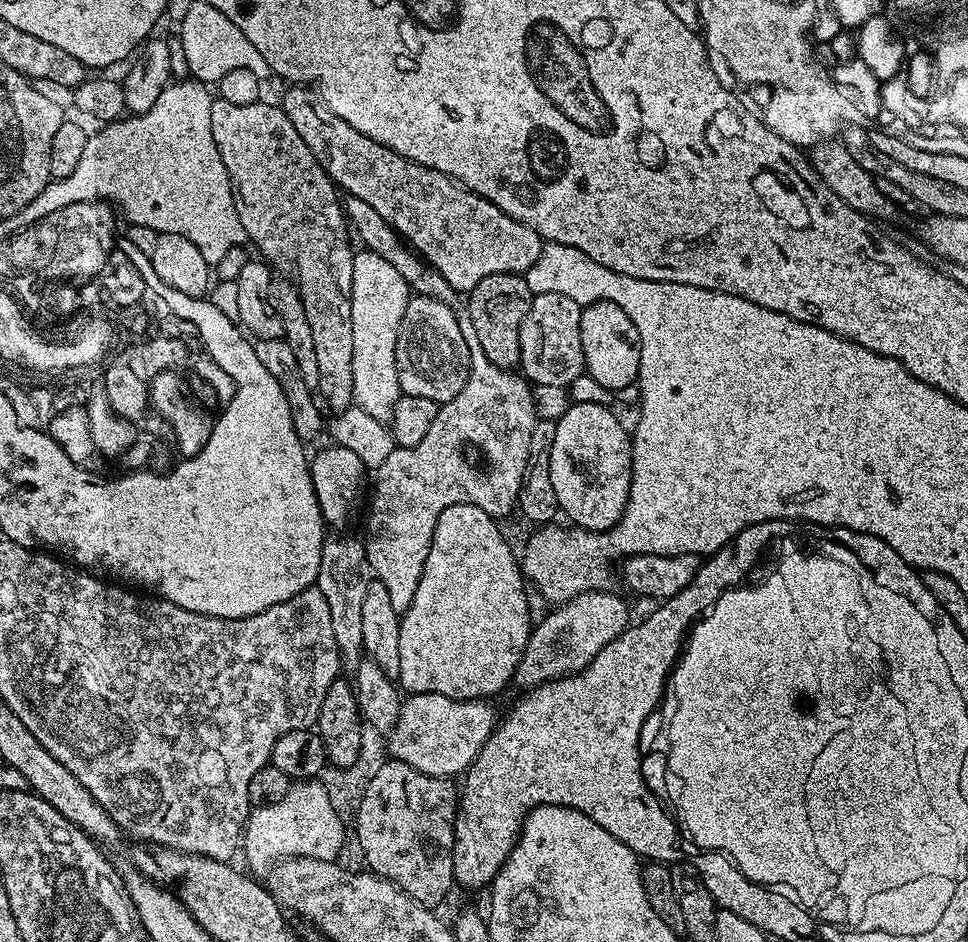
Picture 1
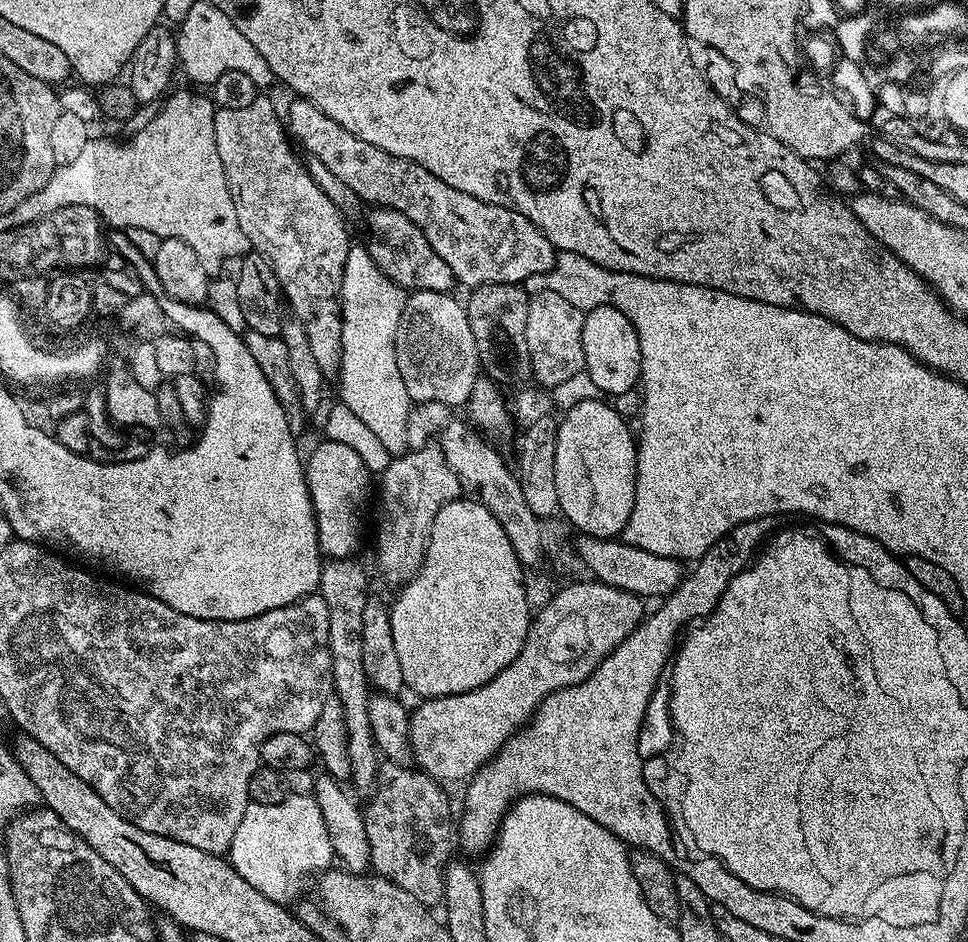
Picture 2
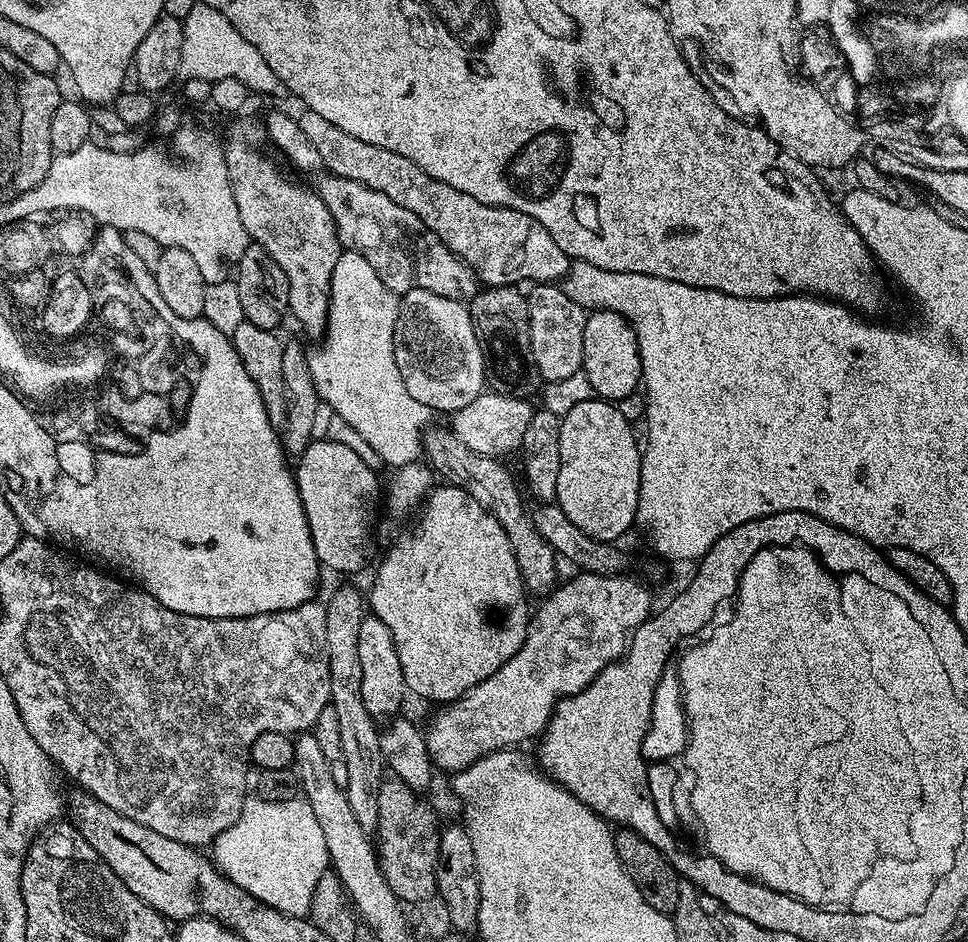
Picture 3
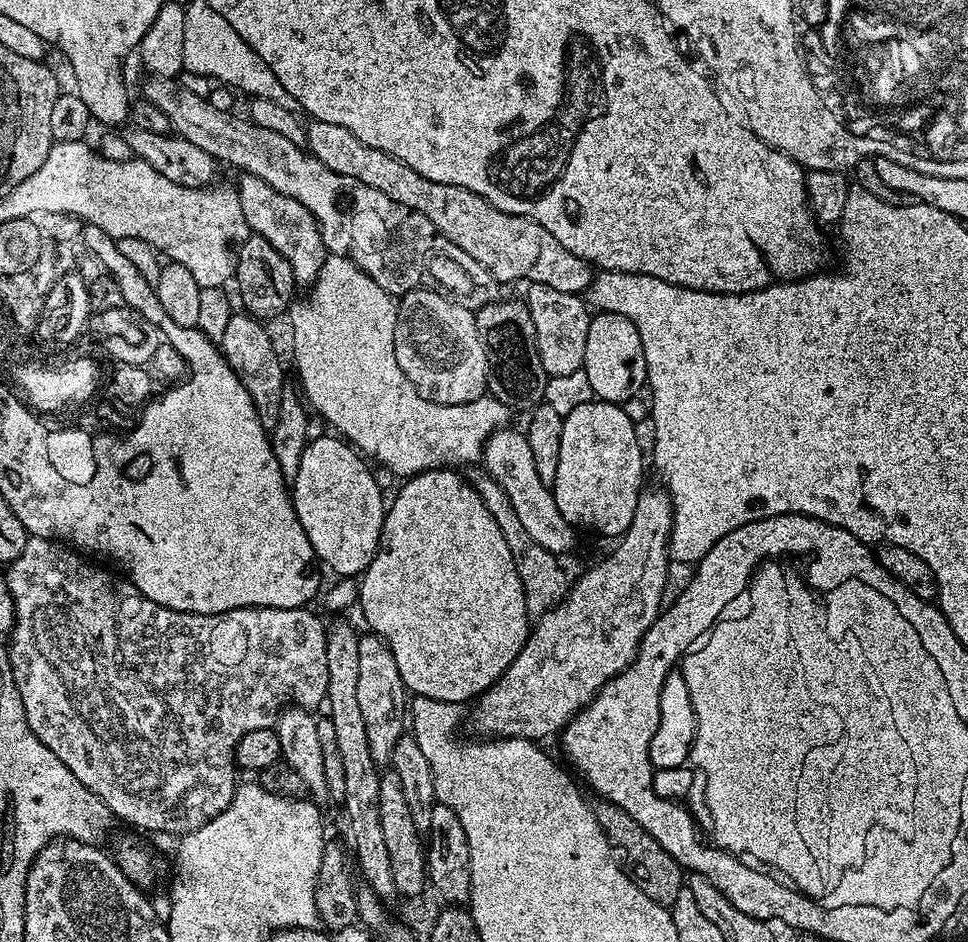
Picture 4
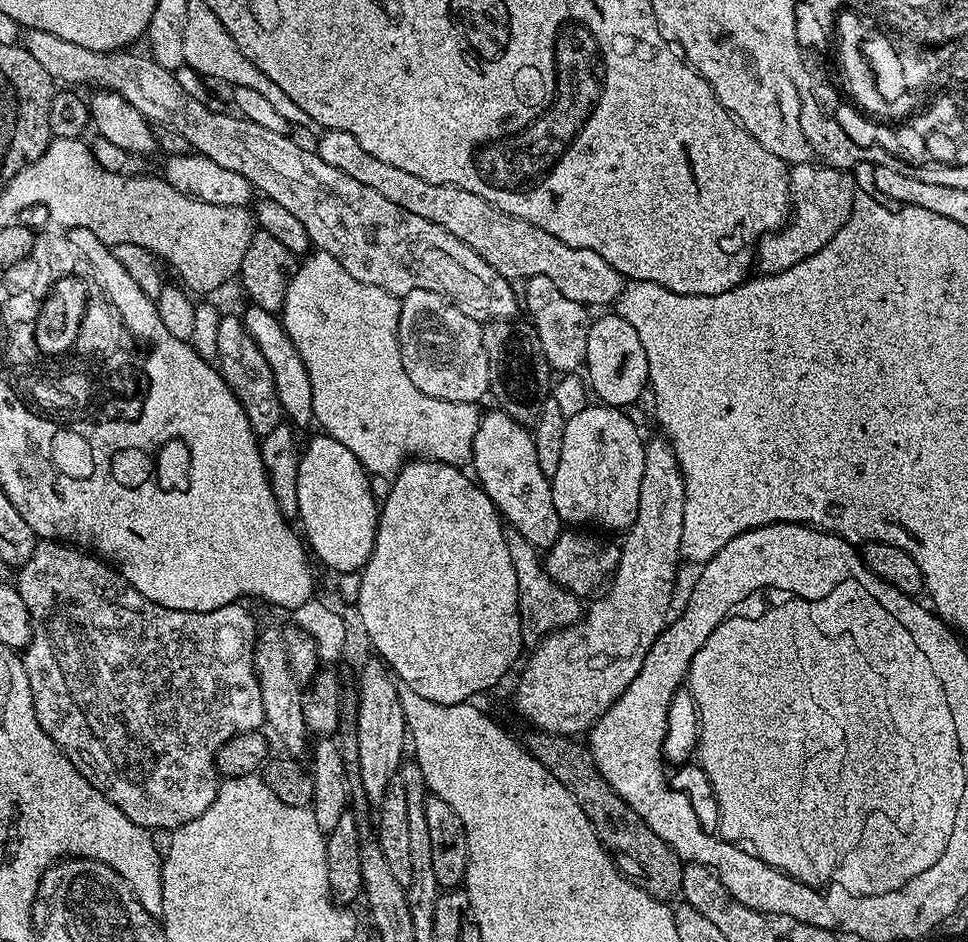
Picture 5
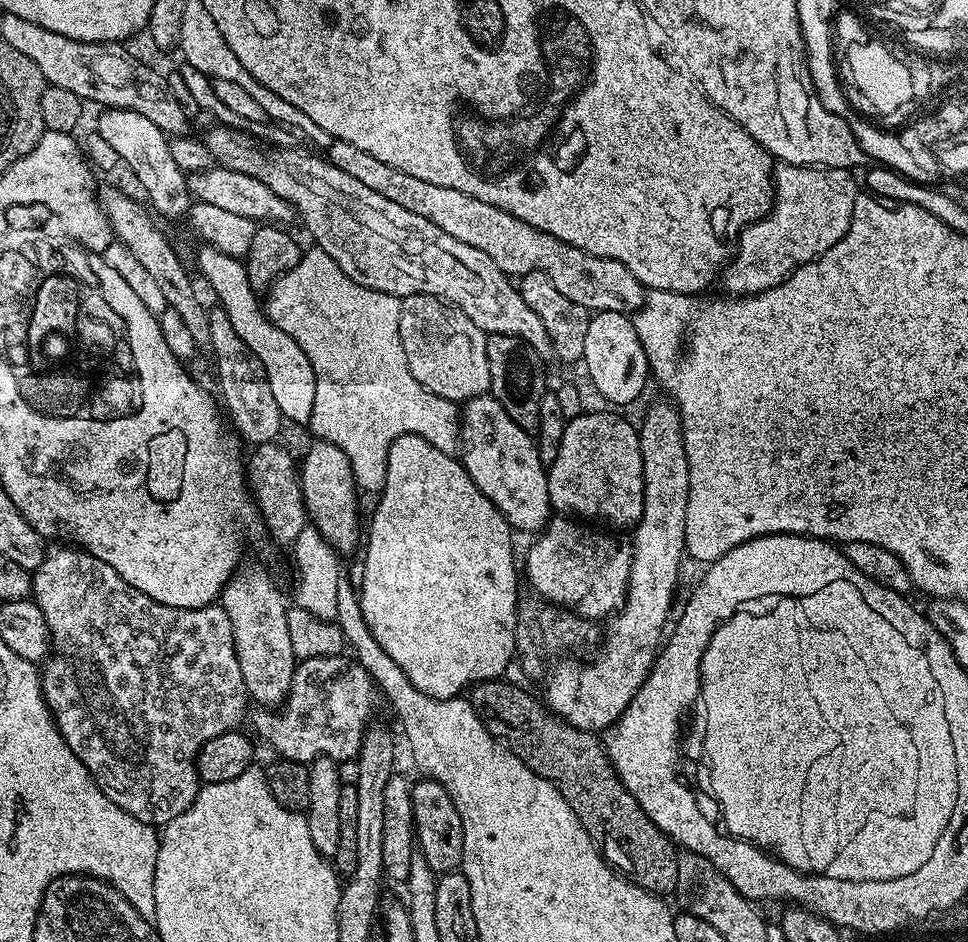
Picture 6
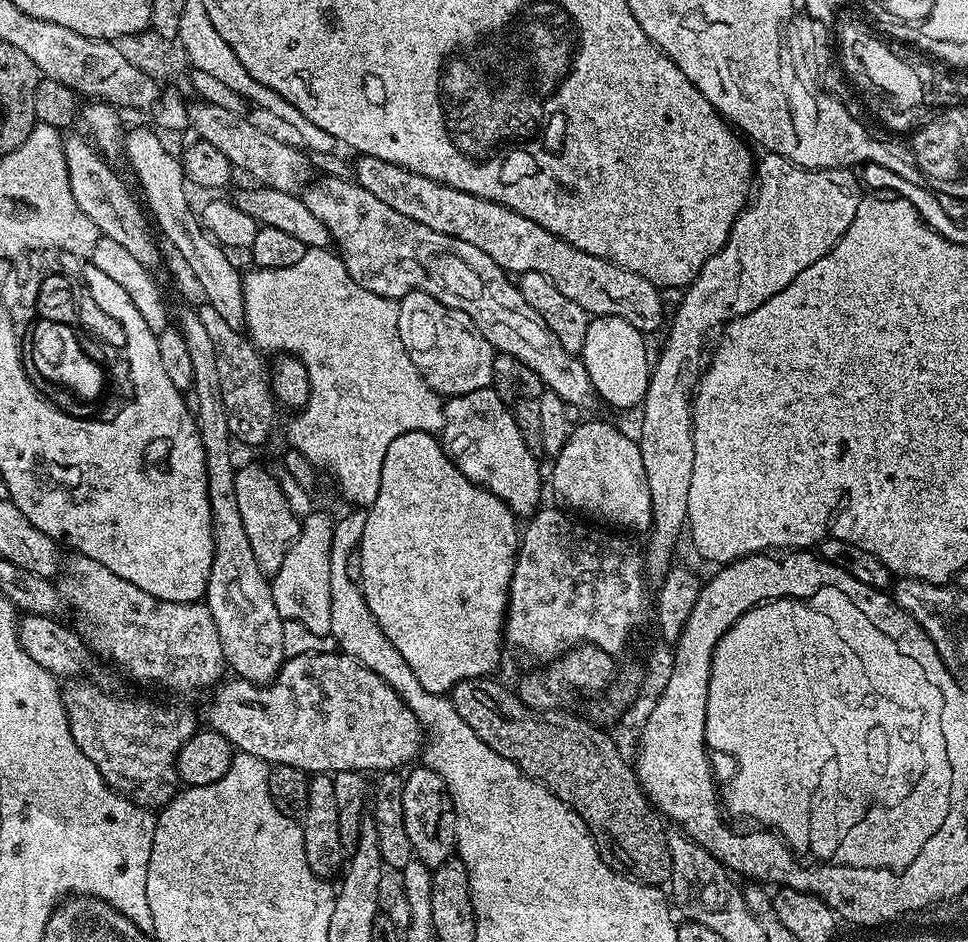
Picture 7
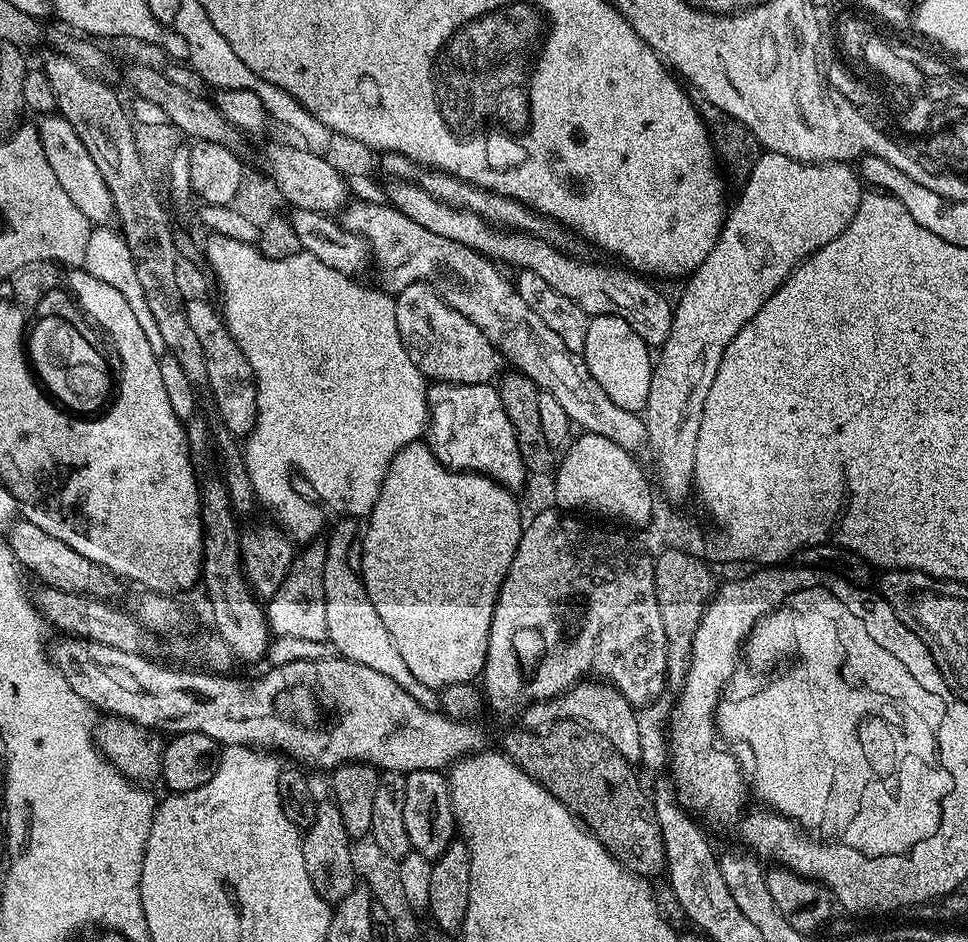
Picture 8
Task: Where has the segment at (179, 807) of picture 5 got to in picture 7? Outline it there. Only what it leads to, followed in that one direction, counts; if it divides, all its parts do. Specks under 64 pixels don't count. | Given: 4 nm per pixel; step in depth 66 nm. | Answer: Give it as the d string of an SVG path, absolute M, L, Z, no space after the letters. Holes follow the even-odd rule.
M76 554L73 560L63 565L58 576L58 589L69 609L76 611L76 632L97 657L105 656L113 660L120 668L125 668L136 680L145 680L148 684L161 684L164 688L208 688L221 683L226 672L222 642L218 626L208 609L207 603L179 604L166 602L138 590L134 582L118 578L114 570L94 562L94 558ZM72 682L69 688L63 689L64 709L68 712L68 721L70 722L70 732L74 734L74 742L78 742L78 750L82 750L82 754L86 754L86 758L90 758L90 762L94 762L94 766L98 766L98 770L102 774L102 778L107 782L109 788L113 788L115 792L140 804L149 810L159 810L165 804L169 804L172 799L178 795L178 777L176 775L176 759L180 753L180 747L188 741L191 736L198 730L196 724L196 716L188 708L167 708L164 704L151 704L148 700L119 700L116 696L111 696L108 692L103 692L100 688L95 688L92 684L76 684L80 682Z

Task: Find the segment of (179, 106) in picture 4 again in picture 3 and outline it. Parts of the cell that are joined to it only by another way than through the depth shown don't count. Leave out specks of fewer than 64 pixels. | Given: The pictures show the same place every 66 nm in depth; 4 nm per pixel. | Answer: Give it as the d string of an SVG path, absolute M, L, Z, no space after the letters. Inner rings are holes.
M324 174L319 180L319 196L326 210L330 210L341 245L347 251L362 254L362 258L374 266L374 274L386 282L391 292L403 294L410 290L430 290L442 294L442 298L461 302L471 301L476 295L476 273L440 241L438 234L428 229L418 214L410 214L406 206L398 206L398 202L390 202L386 194L370 190L350 178Z

